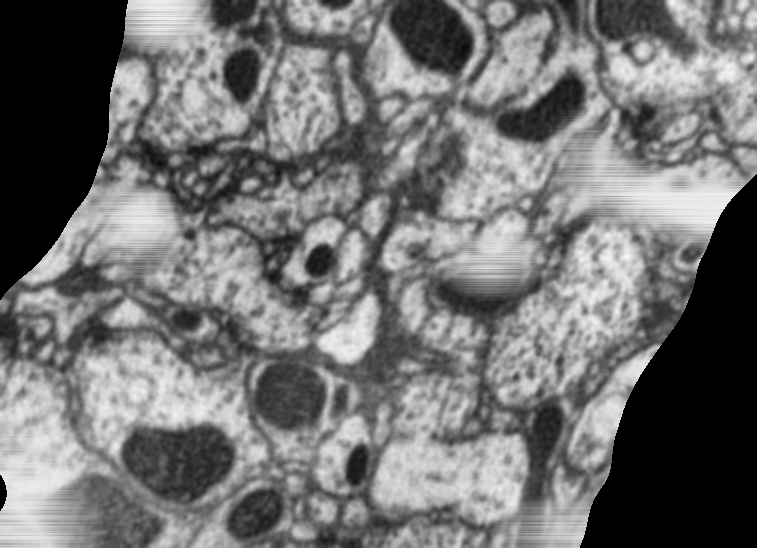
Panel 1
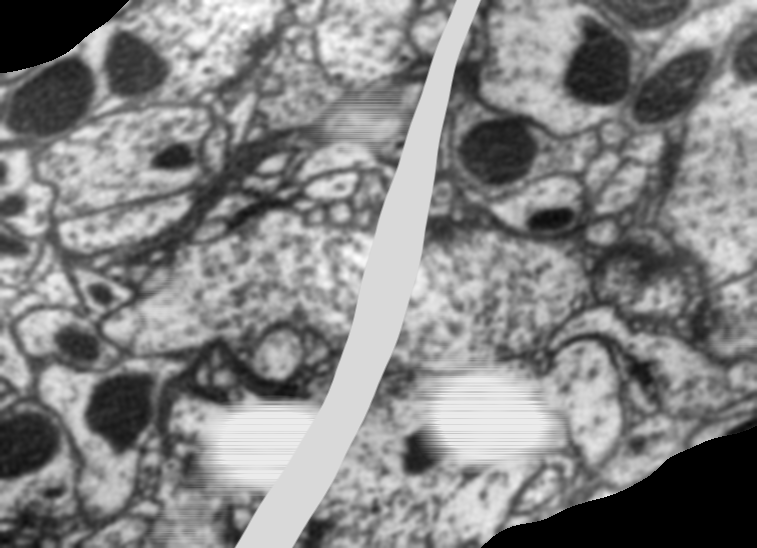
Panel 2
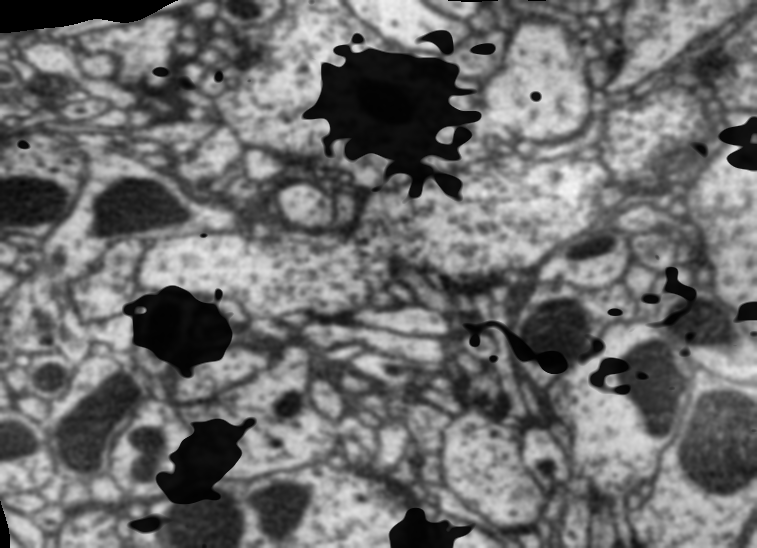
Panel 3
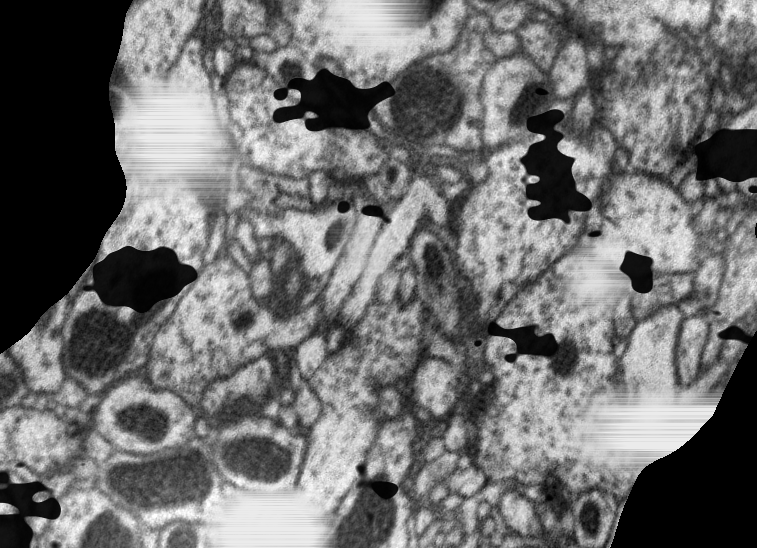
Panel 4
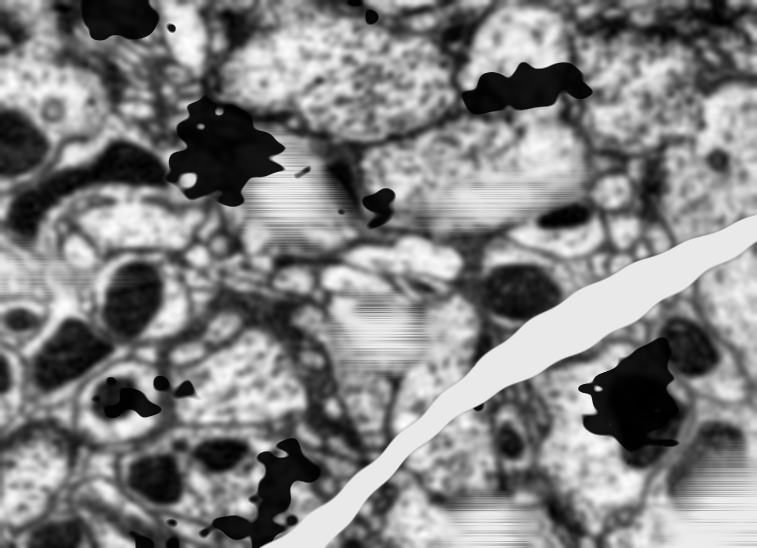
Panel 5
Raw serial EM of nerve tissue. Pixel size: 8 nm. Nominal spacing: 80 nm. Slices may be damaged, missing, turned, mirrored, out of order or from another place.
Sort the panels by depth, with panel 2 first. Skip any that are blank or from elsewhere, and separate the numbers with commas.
2, 3, 4, 5, 1

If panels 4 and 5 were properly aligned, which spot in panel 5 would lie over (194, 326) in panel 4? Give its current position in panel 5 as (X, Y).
(229, 397)

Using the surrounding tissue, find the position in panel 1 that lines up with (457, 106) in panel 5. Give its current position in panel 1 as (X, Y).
(489, 406)

